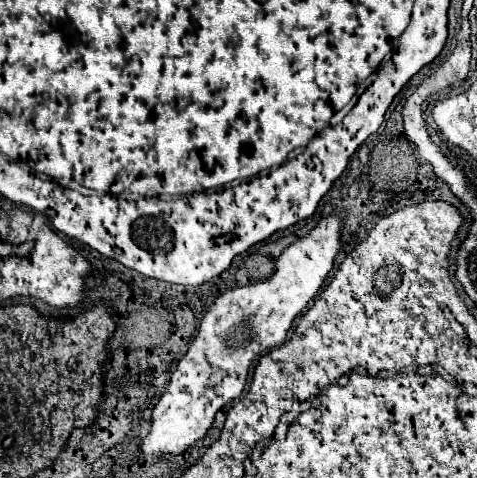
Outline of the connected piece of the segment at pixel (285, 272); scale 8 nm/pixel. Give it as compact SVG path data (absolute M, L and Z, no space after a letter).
M337 216L323 218L309 236L299 238L283 250L277 258L277 270L269 280L229 290L215 300L203 316L189 352L177 364L169 388L153 410L151 432L141 442L139 462L145 462L145 456L151 454L181 454L207 434L215 414L229 400L241 396L251 362L271 346L287 340L293 320L315 298L325 276L331 272L339 248L339 230L341 222Z

